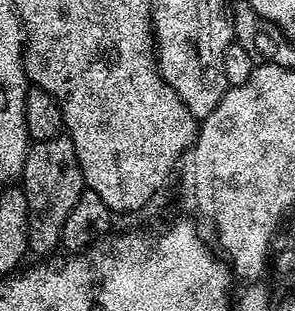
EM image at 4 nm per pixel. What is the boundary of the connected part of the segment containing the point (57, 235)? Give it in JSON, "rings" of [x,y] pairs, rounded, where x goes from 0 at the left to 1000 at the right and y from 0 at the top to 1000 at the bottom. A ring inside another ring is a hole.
{"rings":[[[203,431],[163,450],[122,450],[95,473],[71,601],[98,650],[95,801],[115,820],[122,810],[122,826],[169,826],[210,788],[220,714],[288,611],[281,550],[237,437]]]}

